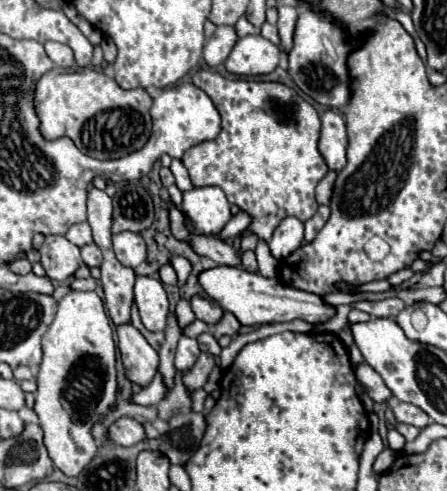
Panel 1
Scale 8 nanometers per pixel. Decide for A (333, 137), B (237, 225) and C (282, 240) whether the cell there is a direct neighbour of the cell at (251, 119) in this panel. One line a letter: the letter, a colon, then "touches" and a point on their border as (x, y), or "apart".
A: touches (319, 147)
B: touches (250, 220)
C: touches (281, 220)

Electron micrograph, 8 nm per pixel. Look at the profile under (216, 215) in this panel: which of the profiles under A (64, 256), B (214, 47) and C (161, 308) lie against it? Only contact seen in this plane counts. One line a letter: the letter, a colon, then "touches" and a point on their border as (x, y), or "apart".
A: apart
B: apart
C: apart

